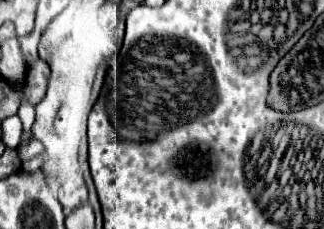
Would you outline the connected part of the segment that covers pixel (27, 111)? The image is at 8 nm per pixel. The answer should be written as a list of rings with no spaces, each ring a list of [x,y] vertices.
[[[21,97],[21,107],[19,107],[19,113],[17,113],[23,121],[23,137],[21,137],[21,143],[23,141],[29,141],[31,139],[31,125],[35,121],[35,105],[29,103],[25,97]]]

